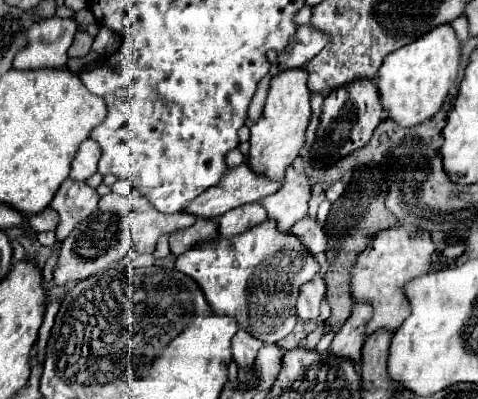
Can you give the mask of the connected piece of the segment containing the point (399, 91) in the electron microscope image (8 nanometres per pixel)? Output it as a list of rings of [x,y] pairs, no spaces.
[[[438,26],[422,38],[394,50],[394,54],[388,54],[378,70],[376,80],[380,102],[388,112],[388,118],[392,118],[400,128],[430,120],[442,108],[442,102],[458,74],[458,64],[460,42],[452,26]]]

